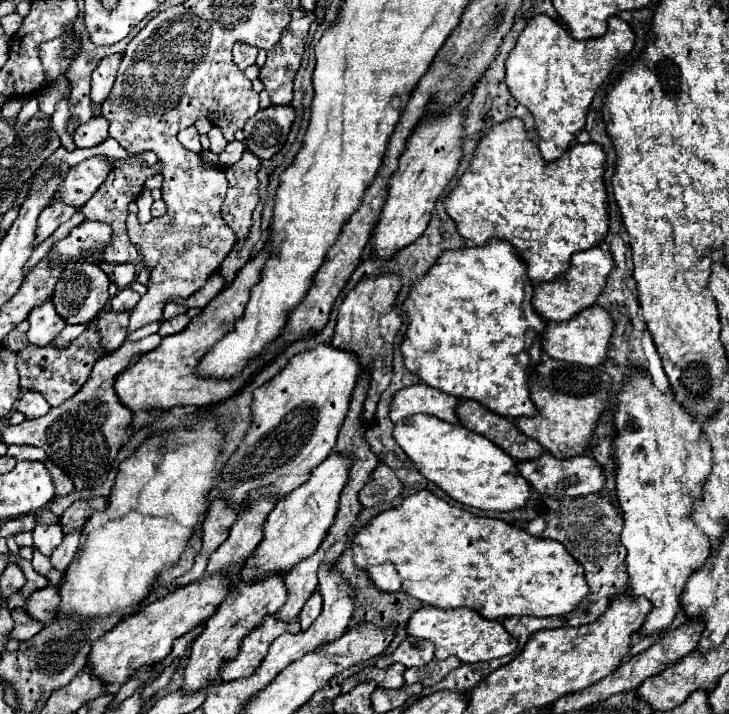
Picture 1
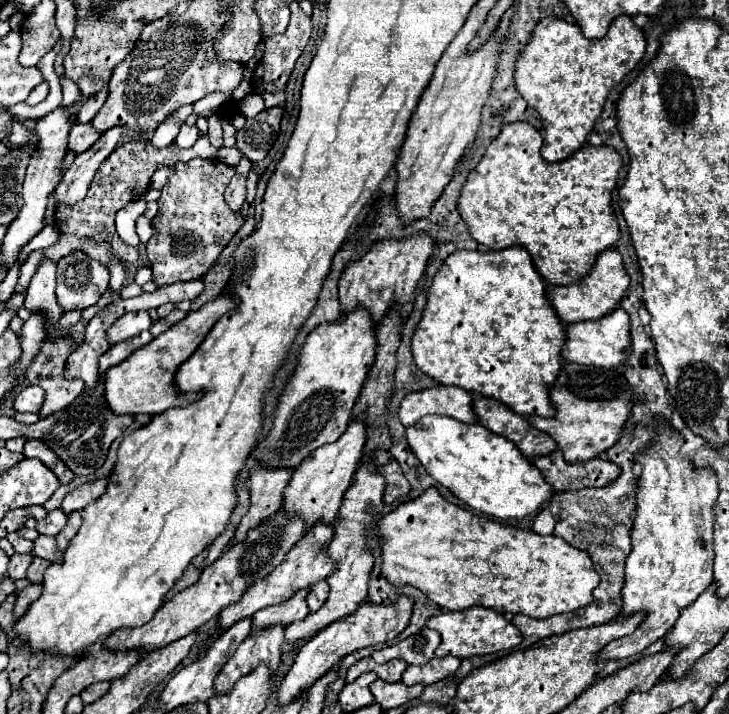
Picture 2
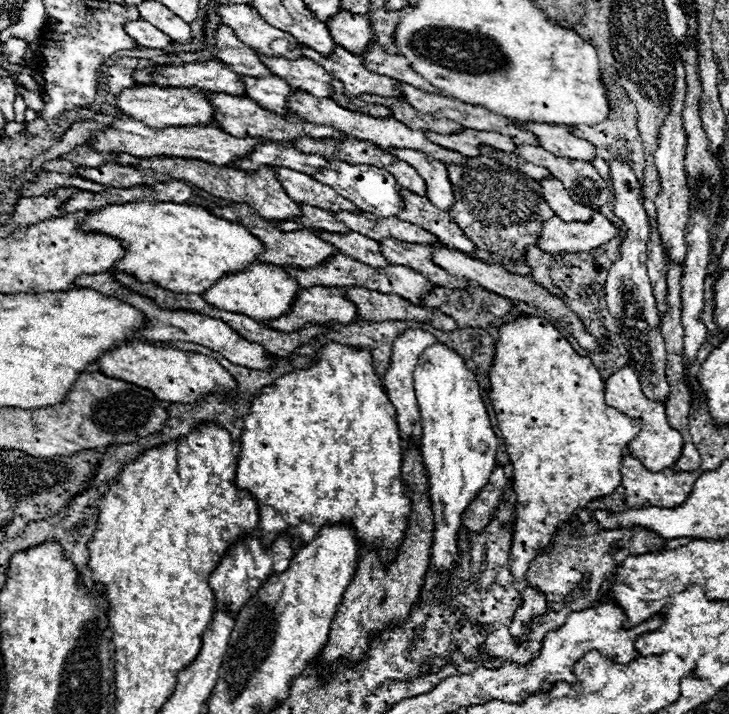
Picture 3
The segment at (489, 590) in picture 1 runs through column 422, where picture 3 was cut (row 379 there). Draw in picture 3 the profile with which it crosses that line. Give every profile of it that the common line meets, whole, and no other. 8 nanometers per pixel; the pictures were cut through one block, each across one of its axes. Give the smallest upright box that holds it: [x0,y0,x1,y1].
[490,314,640,642]

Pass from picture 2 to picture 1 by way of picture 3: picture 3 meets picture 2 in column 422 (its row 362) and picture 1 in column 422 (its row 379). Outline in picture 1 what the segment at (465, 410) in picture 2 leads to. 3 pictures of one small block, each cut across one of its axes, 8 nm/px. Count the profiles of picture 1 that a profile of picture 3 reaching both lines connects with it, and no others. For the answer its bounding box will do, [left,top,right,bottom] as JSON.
[390,384,458,422]

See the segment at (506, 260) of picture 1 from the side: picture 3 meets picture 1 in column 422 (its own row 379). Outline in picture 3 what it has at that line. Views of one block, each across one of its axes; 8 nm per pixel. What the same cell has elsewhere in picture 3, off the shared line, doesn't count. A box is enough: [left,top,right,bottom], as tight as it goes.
[236,342,410,560]

